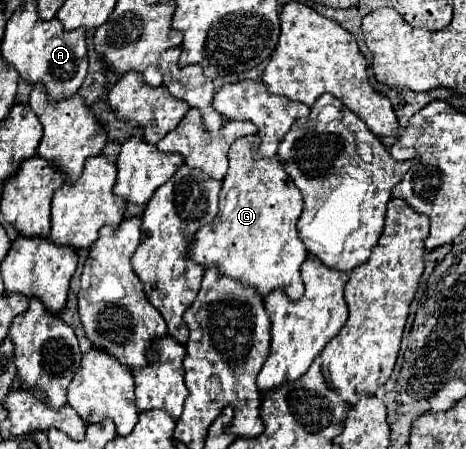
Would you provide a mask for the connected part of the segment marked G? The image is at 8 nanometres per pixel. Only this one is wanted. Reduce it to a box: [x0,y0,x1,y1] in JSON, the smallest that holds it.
[188,134,308,300]

